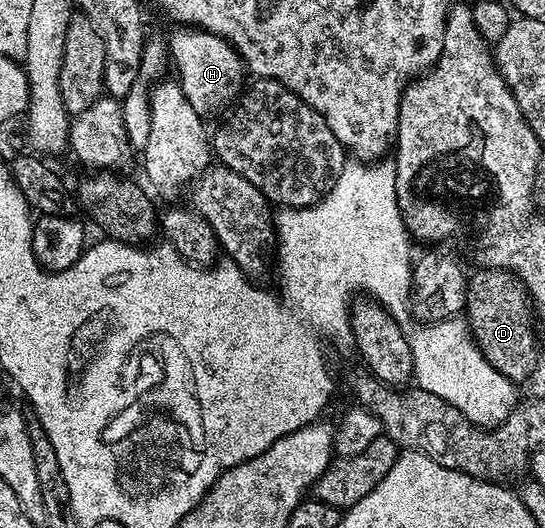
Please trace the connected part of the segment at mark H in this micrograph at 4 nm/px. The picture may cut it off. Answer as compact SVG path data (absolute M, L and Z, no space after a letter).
M181 25L169 37L169 57L177 69L178 83L191 107L202 117L228 108L239 97L245 85L244 59L225 39L201 28Z

